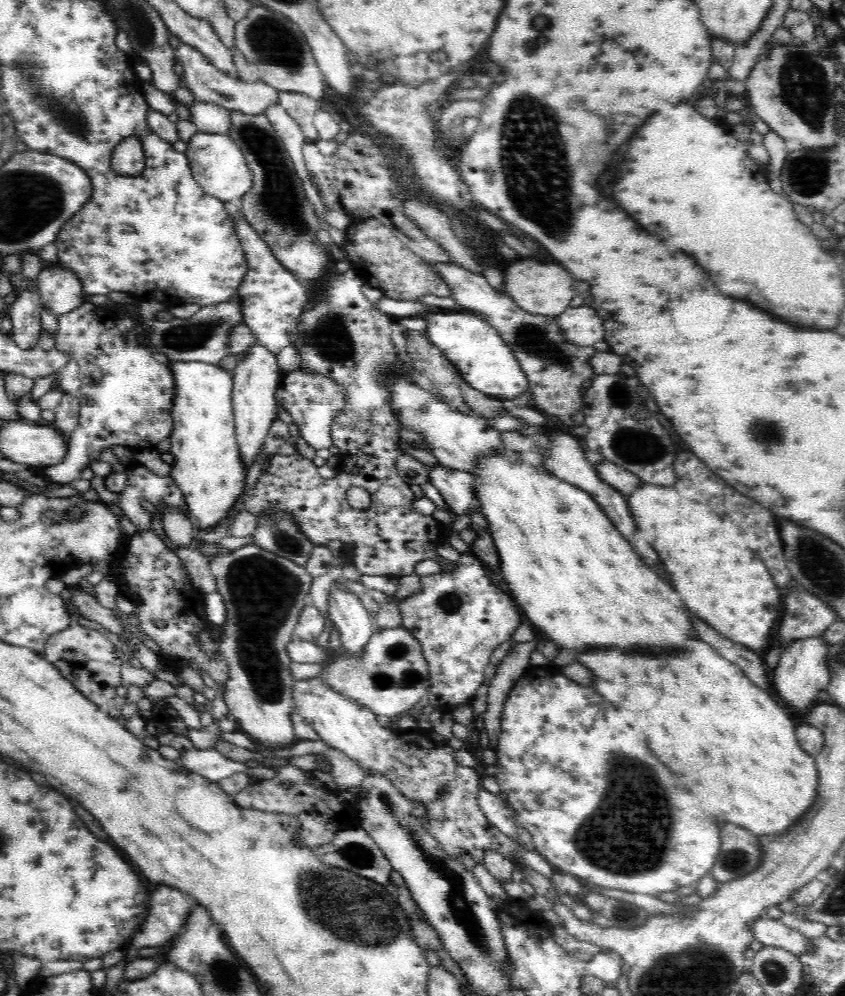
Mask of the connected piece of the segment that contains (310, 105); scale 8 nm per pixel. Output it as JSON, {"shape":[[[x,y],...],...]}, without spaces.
{"shape":[[[281,91],[279,94],[279,105],[284,107],[286,113],[296,120],[296,124],[300,125],[302,135],[308,142],[316,142],[318,139],[318,131],[313,125],[314,114],[320,108],[316,100],[296,91]]]}

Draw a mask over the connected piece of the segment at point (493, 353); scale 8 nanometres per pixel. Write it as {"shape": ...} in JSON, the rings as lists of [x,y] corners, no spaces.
{"shape":[[[432,310],[422,315],[427,322],[426,334],[434,346],[442,349],[445,357],[457,367],[459,375],[473,389],[500,400],[516,398],[528,390],[528,379],[515,354],[505,345],[497,330],[483,318],[462,312]]]}

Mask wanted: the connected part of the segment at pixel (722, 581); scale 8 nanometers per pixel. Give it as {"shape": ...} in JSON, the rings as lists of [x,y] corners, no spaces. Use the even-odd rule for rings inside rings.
{"shape":[[[674,483],[670,486],[636,488],[627,498],[632,506],[632,517],[642,532],[648,532],[654,542],[652,548],[662,558],[670,582],[674,580],[676,590],[692,614],[708,622],[722,636],[740,642],[754,652],[766,648],[772,638],[772,630],[782,612],[782,594],[776,588],[764,562],[752,552],[742,550],[736,544],[736,528],[726,518],[713,512],[713,506],[698,500],[698,488],[688,488]],[[678,488],[684,488],[682,494]]]}

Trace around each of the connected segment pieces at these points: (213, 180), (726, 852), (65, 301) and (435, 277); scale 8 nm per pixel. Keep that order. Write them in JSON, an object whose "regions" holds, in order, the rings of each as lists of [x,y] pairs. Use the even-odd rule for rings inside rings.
{"regions":[[[[197,132],[187,142],[185,153],[190,161],[196,182],[200,183],[200,187],[206,194],[228,202],[233,199],[241,199],[252,188],[253,174],[248,168],[243,150],[236,145],[230,135]]],[[[732,824],[720,828],[721,847],[709,871],[720,882],[729,882],[751,871],[760,862],[759,842],[748,830]]],[[[46,266],[35,283],[43,308],[56,315],[74,310],[85,301],[83,281],[70,267]]],[[[374,217],[353,222],[345,231],[346,258],[352,266],[352,272],[374,288],[379,288],[386,298],[394,300],[415,300],[420,296],[452,296],[454,291],[448,286],[446,279],[439,275],[438,268],[421,259],[409,247],[404,246],[383,222]]]]}

